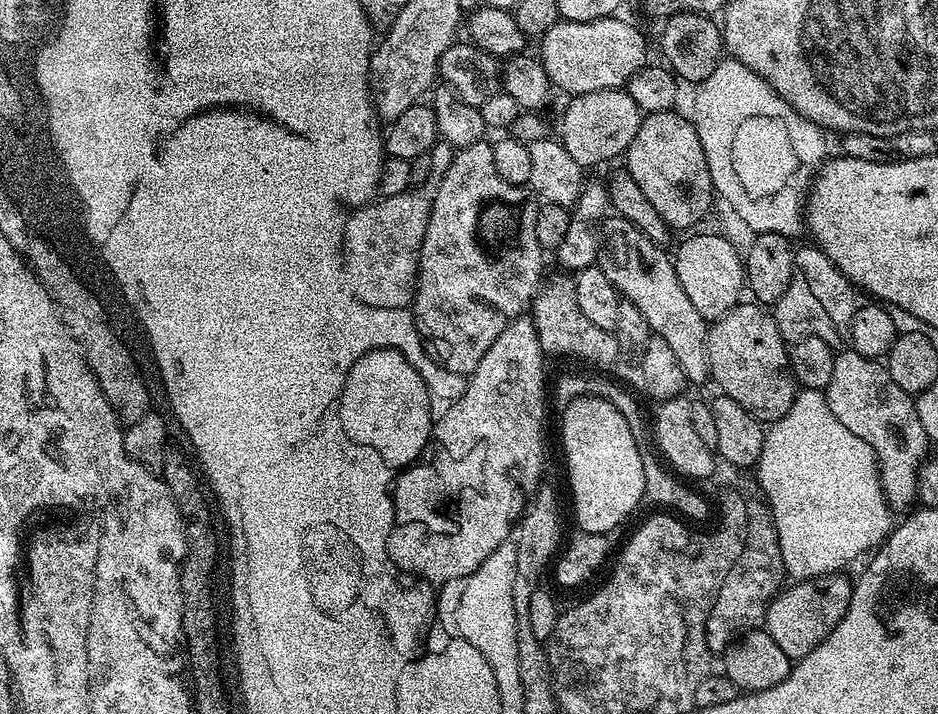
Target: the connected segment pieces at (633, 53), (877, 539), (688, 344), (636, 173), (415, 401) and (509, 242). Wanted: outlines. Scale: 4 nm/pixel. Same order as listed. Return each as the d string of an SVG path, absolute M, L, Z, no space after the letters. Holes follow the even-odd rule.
M607 16L601 20L591 20L590 22L559 19L556 24L546 30L543 36L539 37L538 59L544 65L553 89L560 91L561 88L562 91L568 92L569 97L573 97L598 90L623 89L632 80L631 76L648 60L648 44L638 29L631 28L626 21L620 19L616 16Z
M810 388L797 391L796 401L790 406L790 410L782 418L771 421L770 427L764 434L764 446L758 467L754 473L760 479L760 488L764 491L762 493L763 499L768 507L771 508L772 517L776 523L784 571L793 581L813 580L816 576L831 576L843 573L847 564L854 563L863 552L869 551L868 553L871 553L879 548L892 532L894 527L892 515L894 515L894 512L889 505L888 497L884 490L880 463L876 461L874 450L866 442L862 442L862 438L858 438L858 434L850 434L850 430L846 430L846 426L842 426L842 422L838 422L838 418L834 418L834 413L831 412L828 405L827 395L823 391L816 391Z
M612 218L607 221L606 231L602 236L602 259L598 267L604 271L606 278L610 278L623 299L634 302L634 306L642 310L642 318L646 318L653 333L662 337L670 350L674 350L686 380L700 384L710 376L707 356L710 324L690 302L689 295L678 280L673 257L664 252L667 251L661 245L650 242L650 238L646 238L646 234L642 234L642 230L638 230L630 222Z
M676 110L667 112L649 112L640 121L638 134L634 136L634 142L630 142L626 153L626 170L638 182L642 194L650 198L650 203L658 214L668 223L669 228L679 230L679 228L692 228L703 217L709 215L709 210L705 207L714 199L714 189L710 170L706 166L706 154L702 150L702 142L696 133L696 126L687 115L679 116Z
M379 348L358 358L340 397L344 399L344 424L356 436L354 444L375 445L394 464L404 463L416 454L428 427L427 401L434 397L418 370L401 352ZM356 392L364 396L364 408L356 408Z
M480 139L473 144L461 147L456 157L450 162L444 176L439 177L440 184L432 196L432 213L426 226L426 234L420 250L420 272L416 276L416 294L414 297L414 319L419 327L420 335L430 345L442 367L452 373L471 375L477 368L484 354L494 346L494 338L506 330L506 326L518 317L525 315L526 309L531 305L532 297L536 295L542 284L544 272L544 256L546 250L538 242L534 226L538 223L538 201L525 185L512 185L498 174L494 162L494 148L487 139Z

